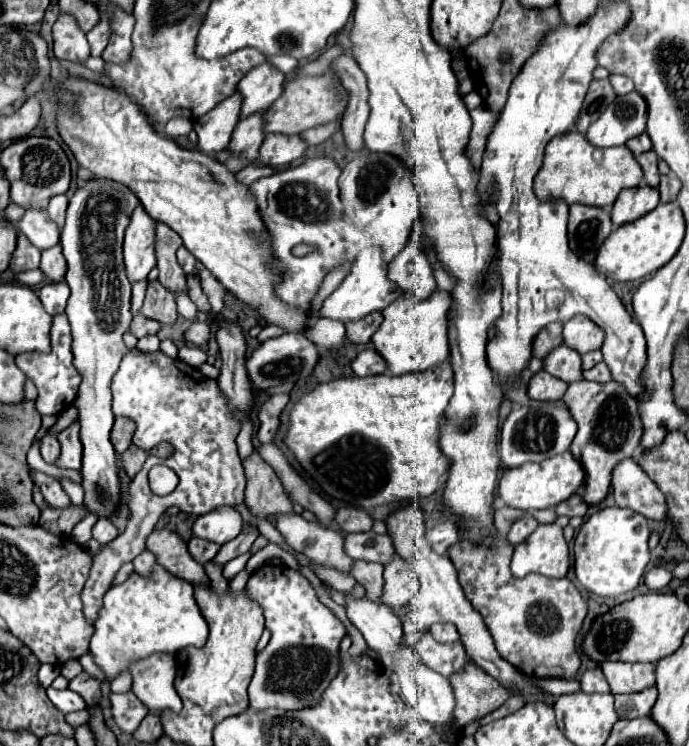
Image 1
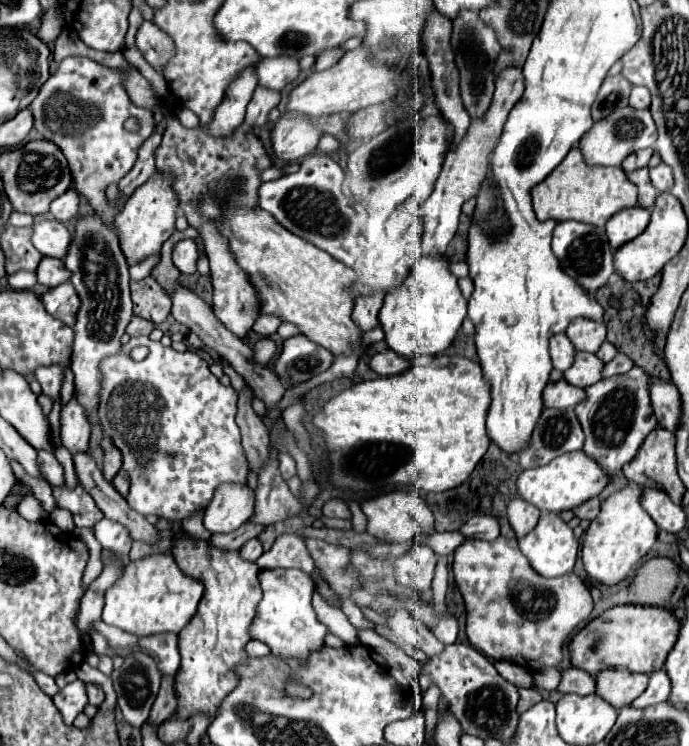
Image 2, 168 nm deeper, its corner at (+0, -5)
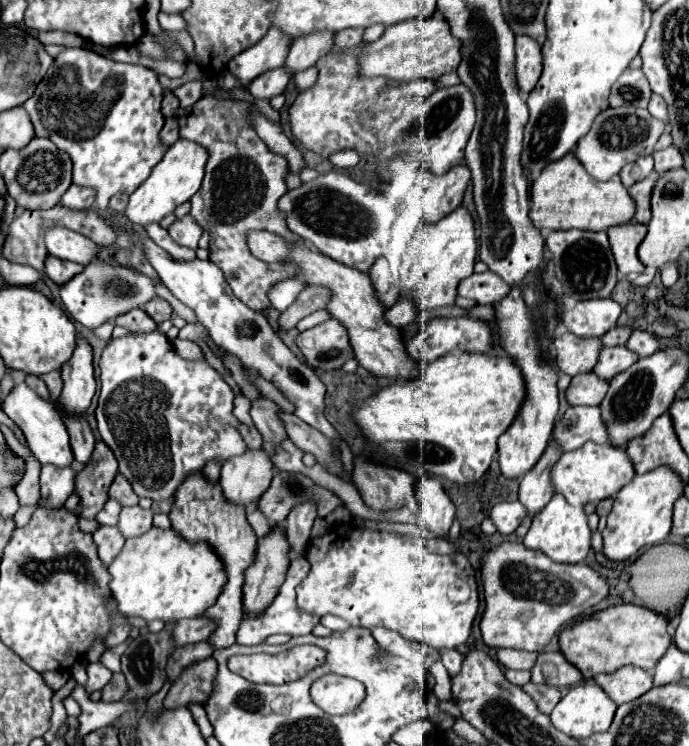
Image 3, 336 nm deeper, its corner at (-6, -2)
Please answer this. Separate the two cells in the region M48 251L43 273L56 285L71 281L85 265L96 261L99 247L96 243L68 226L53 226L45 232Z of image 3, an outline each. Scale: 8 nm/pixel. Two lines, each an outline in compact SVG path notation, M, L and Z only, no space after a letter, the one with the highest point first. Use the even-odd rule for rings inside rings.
M53 226L45 232L45 245L49 255L82 266L96 261L99 247L96 243L68 226Z
M47 255L45 260L45 269L43 273L47 275L56 285L64 285L67 281L71 281L76 274L79 274L84 269L84 266L72 261L66 261Z

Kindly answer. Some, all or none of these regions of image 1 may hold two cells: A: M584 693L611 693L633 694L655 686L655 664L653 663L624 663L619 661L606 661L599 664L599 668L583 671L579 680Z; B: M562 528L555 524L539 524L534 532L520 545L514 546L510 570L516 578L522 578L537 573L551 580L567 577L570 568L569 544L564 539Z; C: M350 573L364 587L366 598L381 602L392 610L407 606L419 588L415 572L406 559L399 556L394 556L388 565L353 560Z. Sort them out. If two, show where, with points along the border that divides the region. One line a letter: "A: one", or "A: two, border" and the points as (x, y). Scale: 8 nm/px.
A: two, border (600, 667), (607, 680), (611, 692)
B: one
C: two, border (385, 565), (382, 572), (382, 589), (378, 595), (379, 601)

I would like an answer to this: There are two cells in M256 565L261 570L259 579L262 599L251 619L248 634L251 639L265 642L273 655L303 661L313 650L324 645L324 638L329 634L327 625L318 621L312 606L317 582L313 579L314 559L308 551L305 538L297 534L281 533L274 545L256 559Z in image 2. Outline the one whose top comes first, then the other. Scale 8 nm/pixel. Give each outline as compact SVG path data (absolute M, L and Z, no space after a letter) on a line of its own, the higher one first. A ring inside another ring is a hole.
M287 532L277 536L274 545L256 559L256 565L261 571L296 568L313 575L315 570L314 559L308 551L305 538Z
M296 568L262 570L259 579L262 599L248 628L250 638L265 642L272 650L271 654L282 659L293 657L303 661L313 650L324 645L324 638L329 634L327 625L318 621L312 606L316 580L313 575Z

